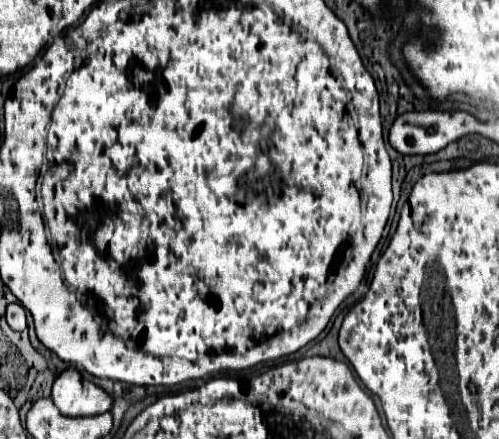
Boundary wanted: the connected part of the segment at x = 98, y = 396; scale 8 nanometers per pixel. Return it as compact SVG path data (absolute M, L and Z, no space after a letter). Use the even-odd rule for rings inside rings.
M74 367L64 369L56 377L52 387L52 401L60 413L68 417L100 415L112 409L112 395L92 381L82 379L80 371Z

